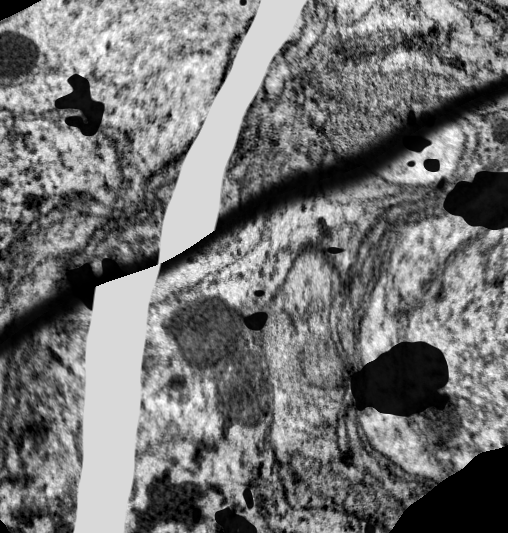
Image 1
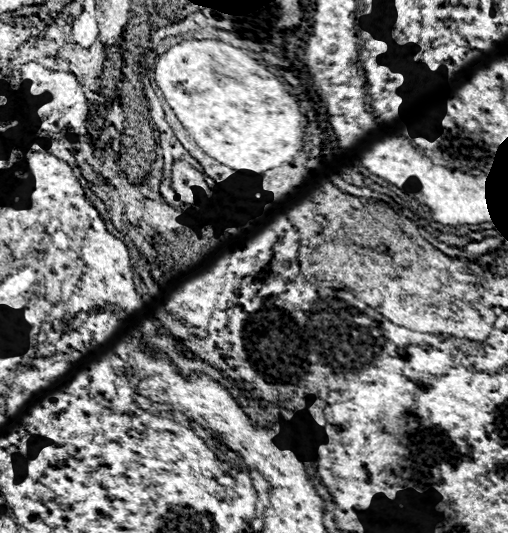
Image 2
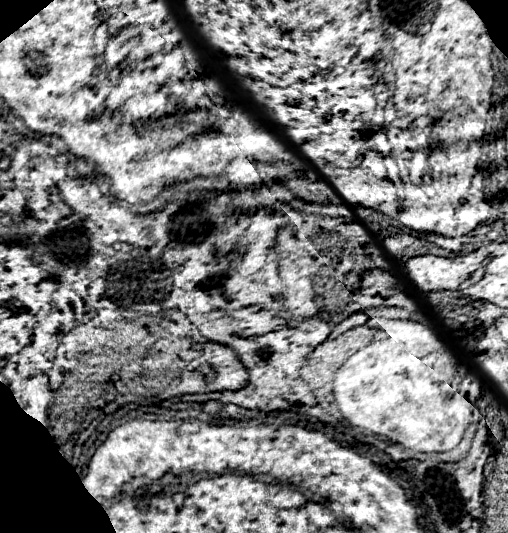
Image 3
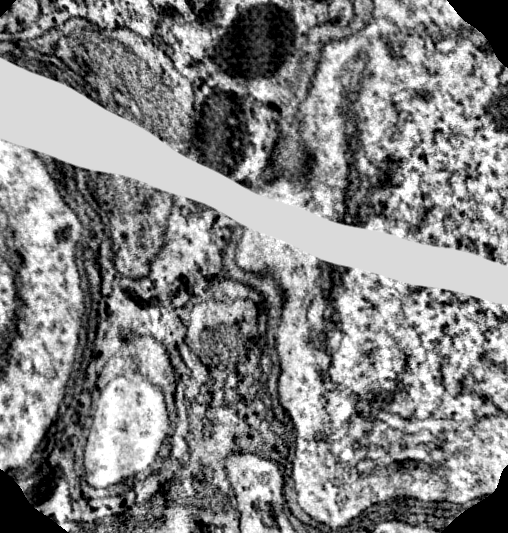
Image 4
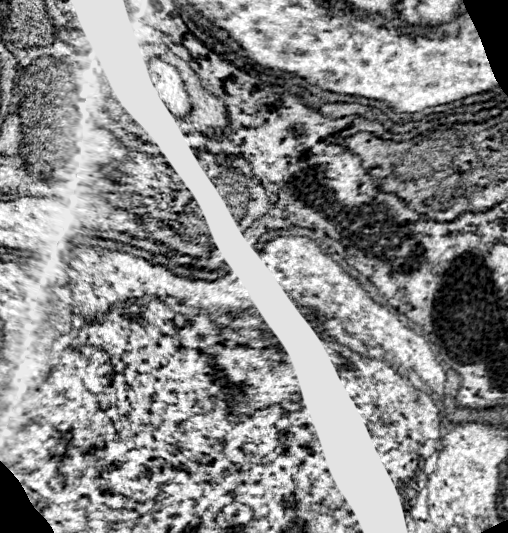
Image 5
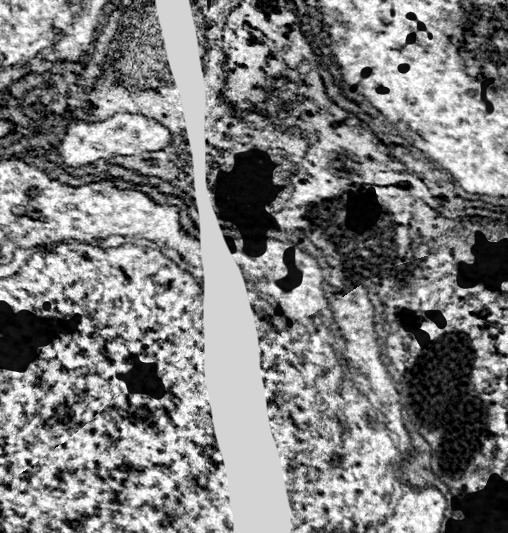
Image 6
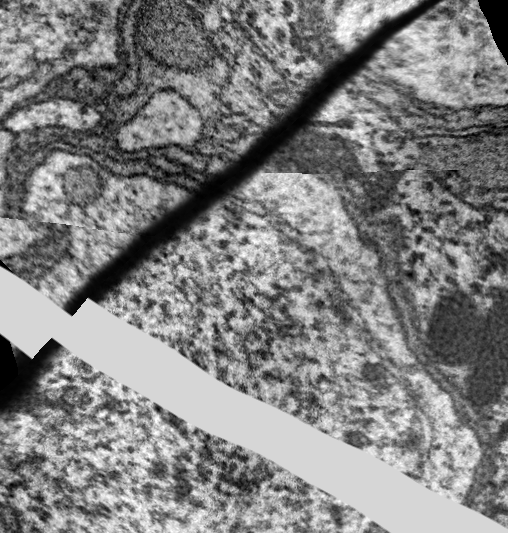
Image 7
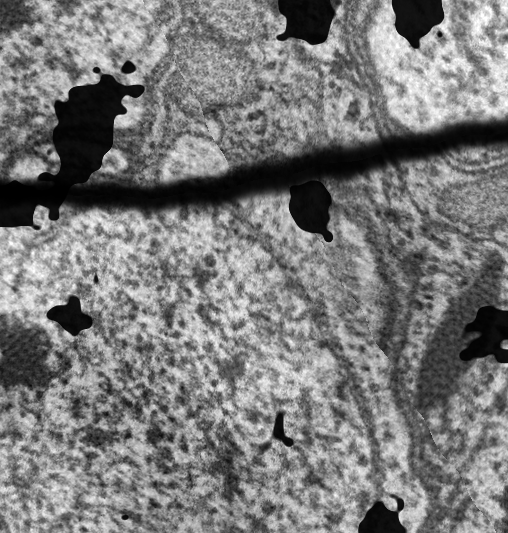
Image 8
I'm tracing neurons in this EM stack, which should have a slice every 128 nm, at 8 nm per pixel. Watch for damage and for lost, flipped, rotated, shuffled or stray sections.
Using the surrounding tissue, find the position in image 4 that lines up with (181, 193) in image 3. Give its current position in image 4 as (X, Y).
(324, 144)

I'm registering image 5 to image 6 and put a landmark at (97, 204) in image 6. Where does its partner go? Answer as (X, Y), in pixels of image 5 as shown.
(91, 254)

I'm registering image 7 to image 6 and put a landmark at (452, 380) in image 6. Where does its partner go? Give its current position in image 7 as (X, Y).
(467, 337)

